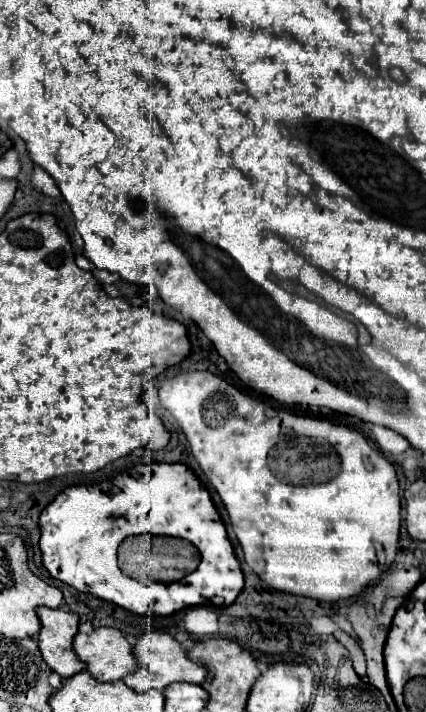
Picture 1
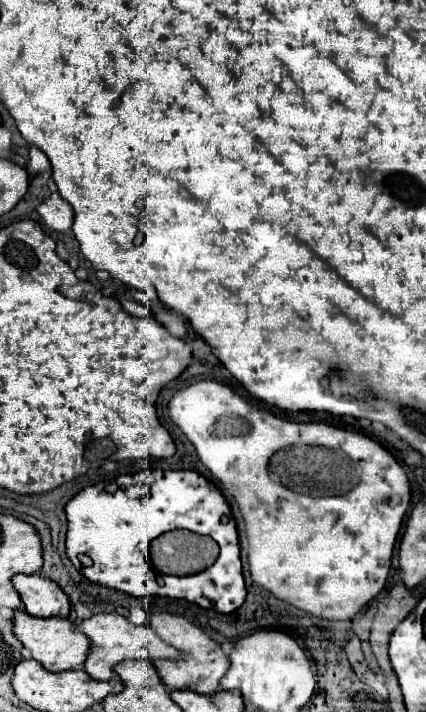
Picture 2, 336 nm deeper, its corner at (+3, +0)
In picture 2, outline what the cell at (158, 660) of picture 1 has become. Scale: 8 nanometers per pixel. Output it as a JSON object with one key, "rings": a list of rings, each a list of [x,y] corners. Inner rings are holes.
{"rings":[[[95,614],[95,616],[87,618],[85,622],[81,622],[77,626],[77,630],[87,634],[91,640],[91,654],[89,654],[89,662],[85,664],[85,670],[95,680],[115,678],[115,666],[125,660],[151,660],[153,662],[153,660],[161,660],[161,658],[171,658],[171,660],[181,658],[181,652],[177,648],[165,644],[153,632],[151,626],[133,626],[121,614]]]}

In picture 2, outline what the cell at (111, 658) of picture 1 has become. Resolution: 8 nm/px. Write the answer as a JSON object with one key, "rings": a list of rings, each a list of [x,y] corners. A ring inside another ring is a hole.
{"rings":[[[15,610],[13,626],[17,632],[17,638],[25,644],[25,648],[33,654],[37,662],[43,664],[49,672],[65,672],[65,670],[79,670],[83,668],[85,660],[89,658],[89,638],[81,636],[81,632],[65,618],[49,618],[49,620],[37,620],[31,618],[27,612]]]}

